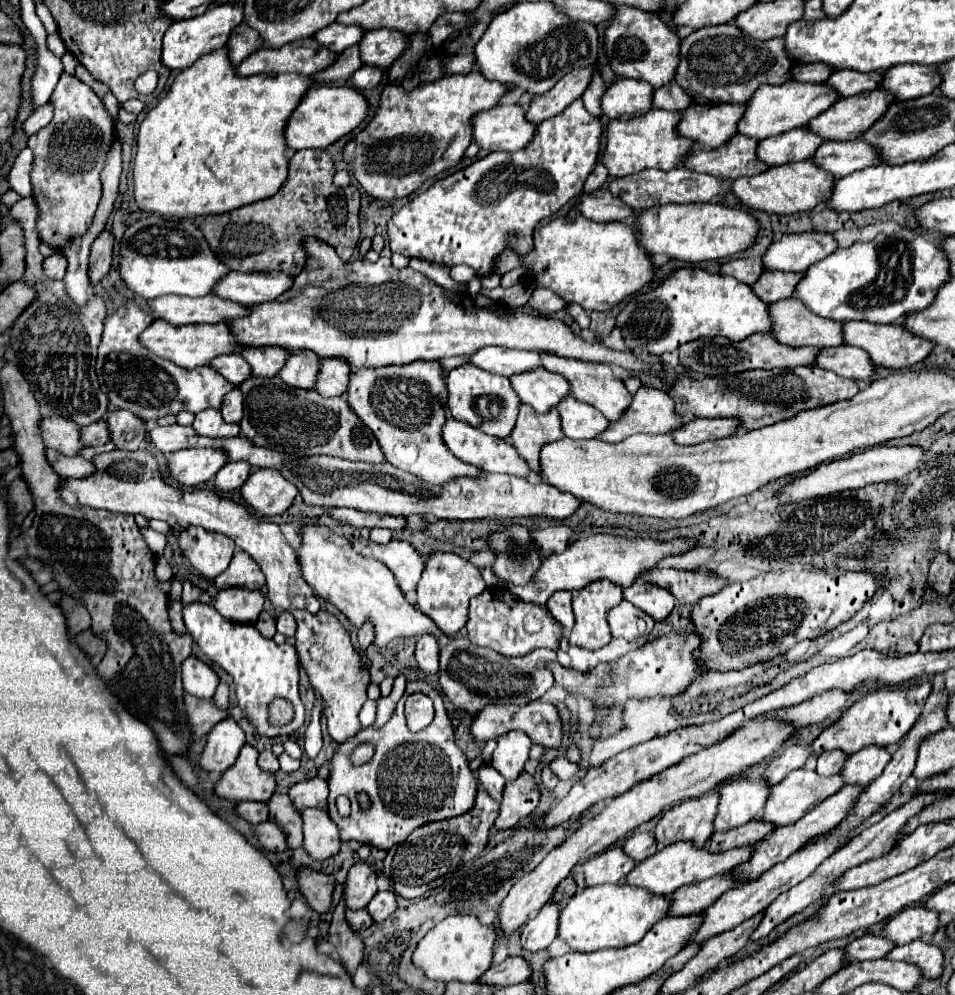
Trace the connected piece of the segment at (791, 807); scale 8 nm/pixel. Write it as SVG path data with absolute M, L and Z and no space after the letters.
M796 770L796 772L788 774L780 784L772 786L768 800L764 804L762 820L768 824L774 824L774 826L788 826L788 824L800 820L808 810L818 806L822 800L826 800L830 794L834 794L842 786L844 786L844 782L840 782L840 774L832 776L832 778L820 778L814 770Z

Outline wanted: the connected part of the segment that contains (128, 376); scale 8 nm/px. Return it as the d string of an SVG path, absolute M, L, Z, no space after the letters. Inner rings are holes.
M132 302L120 306L106 320L102 342L98 346L96 374L100 390L108 396L110 404L120 410L130 410L144 422L158 420L166 414L178 414L182 410L188 410L192 414L198 414L206 408L220 410L224 396L236 386L216 374L216 370L212 370L210 366L200 366L192 370L180 368L174 362L158 358L156 354L140 346L138 336L152 320L154 316L150 312L140 310Z

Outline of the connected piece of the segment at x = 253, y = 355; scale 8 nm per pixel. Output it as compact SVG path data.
M260 346L260 348L246 348L240 352L240 356L250 364L252 376L260 378L272 378L280 372L280 366L284 366L284 358L290 352L280 346Z

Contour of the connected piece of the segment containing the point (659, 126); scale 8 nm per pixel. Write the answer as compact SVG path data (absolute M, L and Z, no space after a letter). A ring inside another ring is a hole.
M650 110L638 118L630 120L612 120L608 124L606 148L602 154L602 164L608 168L610 176L624 176L644 168L672 170L680 162L680 158L690 150L690 142L676 134L676 124L680 120L680 112L668 110Z

